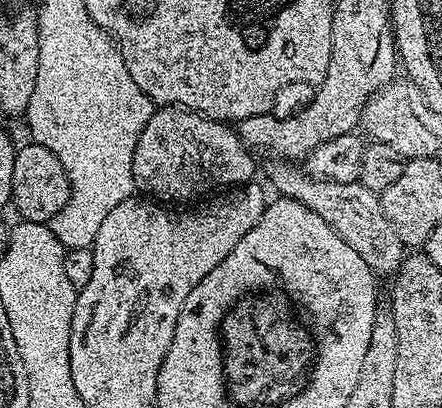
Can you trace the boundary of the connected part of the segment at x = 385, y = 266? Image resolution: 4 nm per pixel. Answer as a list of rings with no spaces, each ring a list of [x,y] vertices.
[[[276,160],[271,164],[268,178],[277,195],[298,200],[306,204],[306,208],[318,212],[318,216],[322,216],[322,220],[326,220],[326,224],[330,224],[330,228],[334,228],[334,232],[338,232],[338,236],[342,236],[342,240],[346,240],[346,244],[350,244],[350,248],[354,248],[354,252],[366,260],[373,274],[395,276],[399,273],[406,257],[406,247],[394,228],[390,228],[390,220],[386,220],[379,193],[364,187],[359,180],[331,182],[325,178],[313,178],[288,160]]]

